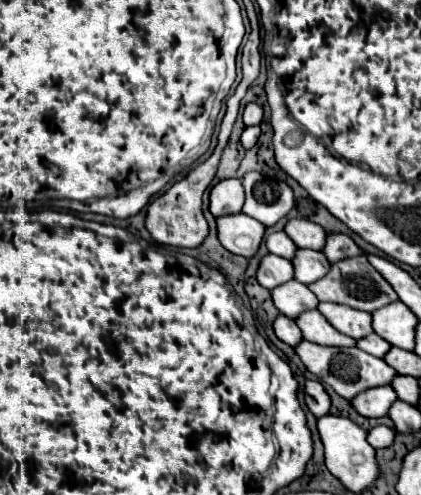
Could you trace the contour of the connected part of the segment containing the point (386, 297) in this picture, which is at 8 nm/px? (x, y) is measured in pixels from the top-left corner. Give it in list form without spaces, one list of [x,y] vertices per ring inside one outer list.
[[[354,256],[354,258],[346,258],[346,260],[338,260],[330,266],[328,274],[312,284],[308,284],[308,288],[316,294],[316,298],[320,302],[336,302],[336,304],[346,304],[350,308],[356,310],[364,310],[364,312],[374,312],[390,302],[396,302],[398,296],[396,292],[392,292],[392,288],[388,286],[386,280],[382,280],[382,276],[368,264],[366,256]]]

